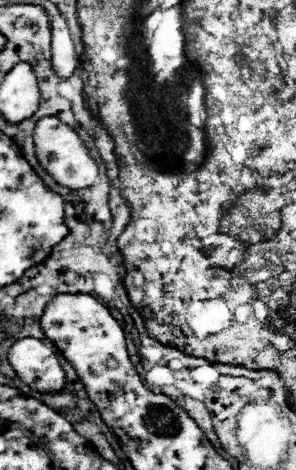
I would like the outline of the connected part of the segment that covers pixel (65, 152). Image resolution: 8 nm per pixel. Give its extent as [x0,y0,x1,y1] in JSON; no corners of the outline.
[34,116,98,190]

